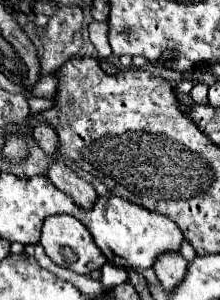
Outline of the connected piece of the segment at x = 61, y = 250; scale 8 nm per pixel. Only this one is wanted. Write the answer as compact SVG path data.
M57 214L45 220L41 246L57 266L77 274L91 274L105 264L105 256L95 248L87 228L67 214Z

